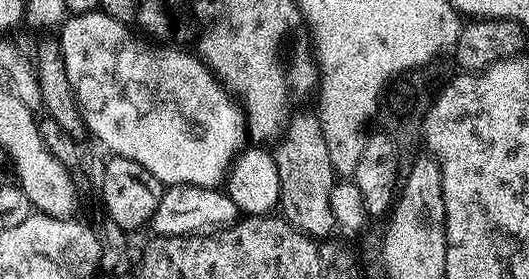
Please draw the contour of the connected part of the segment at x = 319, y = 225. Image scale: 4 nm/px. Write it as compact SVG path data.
M313 111L298 112L285 121L284 131L277 137L278 145L272 148L274 165L278 171L278 203L281 215L306 236L326 238L330 231L335 231L336 225L332 214L330 195L336 183L336 173L332 166L332 158L328 158L328 146L324 143L320 122Z

